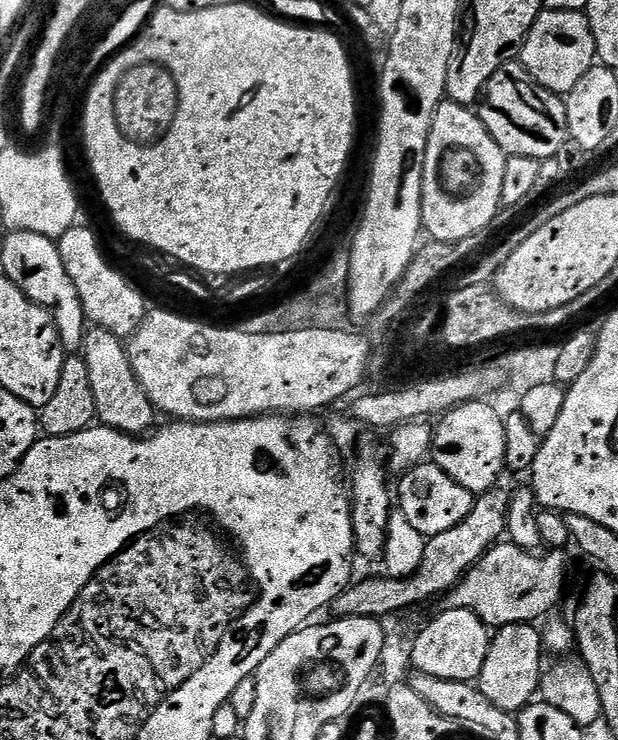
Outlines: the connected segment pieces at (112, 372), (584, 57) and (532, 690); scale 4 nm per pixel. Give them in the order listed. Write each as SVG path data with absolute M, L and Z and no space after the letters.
M92 326L84 333L82 355L86 362L86 370L90 373L90 390L94 394L97 421L105 428L125 432L128 436L151 433L157 427L158 413L146 390L142 390L134 374L134 366L130 366L125 341L110 334L110 330Z
M541 11L540 17L524 38L524 46L518 53L519 63L546 90L567 94L574 90L578 78L597 63L594 34L584 12Z
M535 623L507 624L505 628L495 629L488 641L486 662L478 677L478 687L498 710L516 714L527 704L533 703L540 690L540 652L542 653L542 632Z

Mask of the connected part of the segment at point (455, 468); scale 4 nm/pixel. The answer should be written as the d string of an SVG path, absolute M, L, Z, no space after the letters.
M470 400L467 404L459 404L457 408L451 408L450 411L444 413L435 421L432 428L432 447L430 449L431 463L443 470L446 474L450 474L450 478L454 478L454 482L458 482L458 486L466 486L466 490L470 490L473 494L481 492L489 492L491 488L497 487L501 483L500 475L505 475L504 458L506 456L506 430L504 429L504 416L501 413L496 413L494 409L484 400Z

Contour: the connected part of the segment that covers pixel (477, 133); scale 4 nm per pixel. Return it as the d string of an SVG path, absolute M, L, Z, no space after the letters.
M445 99L443 104L438 106L438 110L434 114L434 122L430 130L430 138L426 142L426 158L424 159L424 169L422 170L422 218L424 219L423 231L427 233L433 240L441 240L442 242L458 242L465 240L471 236L479 237L483 228L488 228L492 224L492 219L499 212L502 212L500 199L502 198L502 178L506 174L506 162L508 156L498 146L498 142L494 142L494 138L486 130L486 126L479 118L479 115L471 107L463 104L456 104L454 101Z

